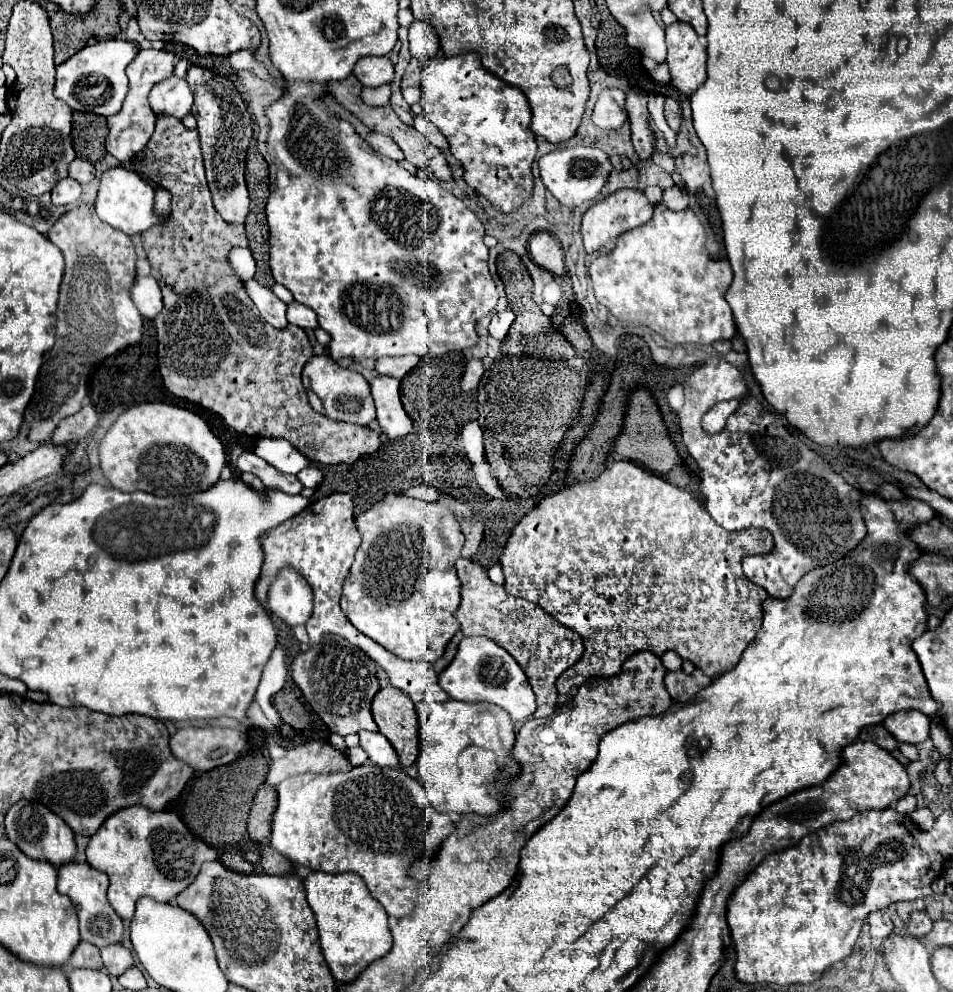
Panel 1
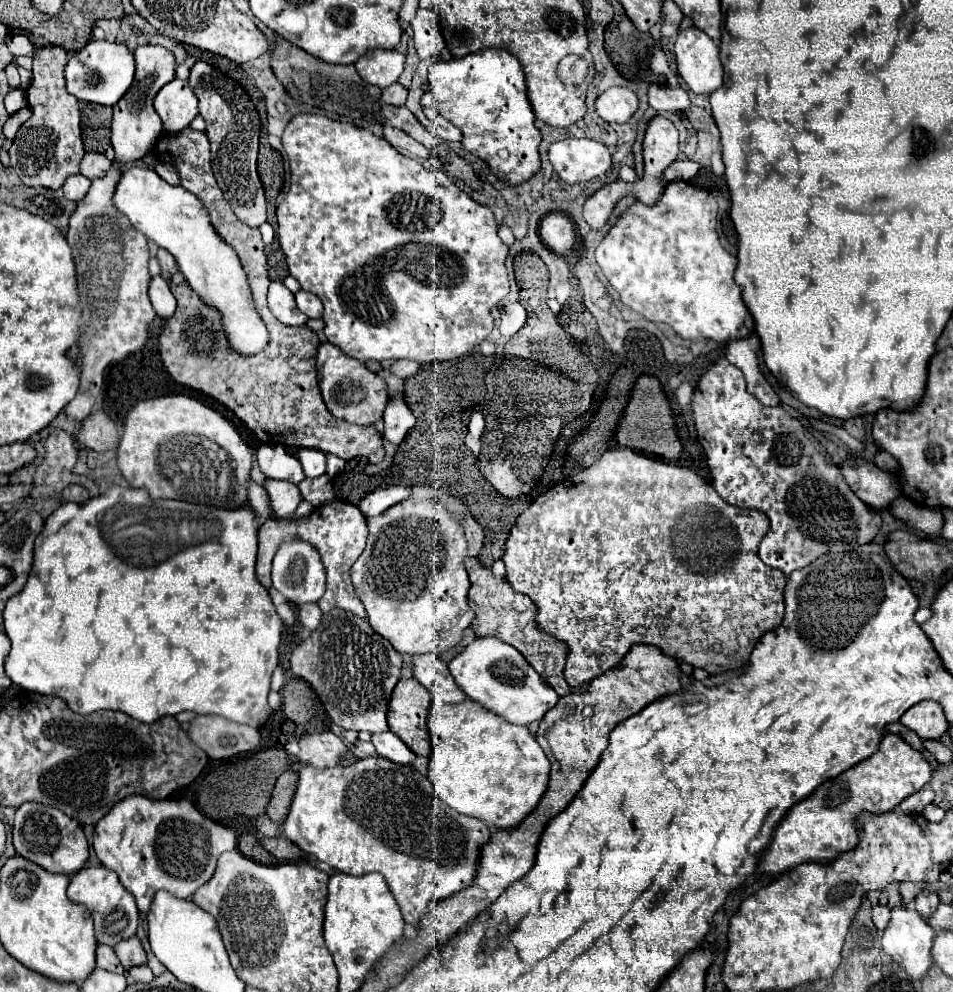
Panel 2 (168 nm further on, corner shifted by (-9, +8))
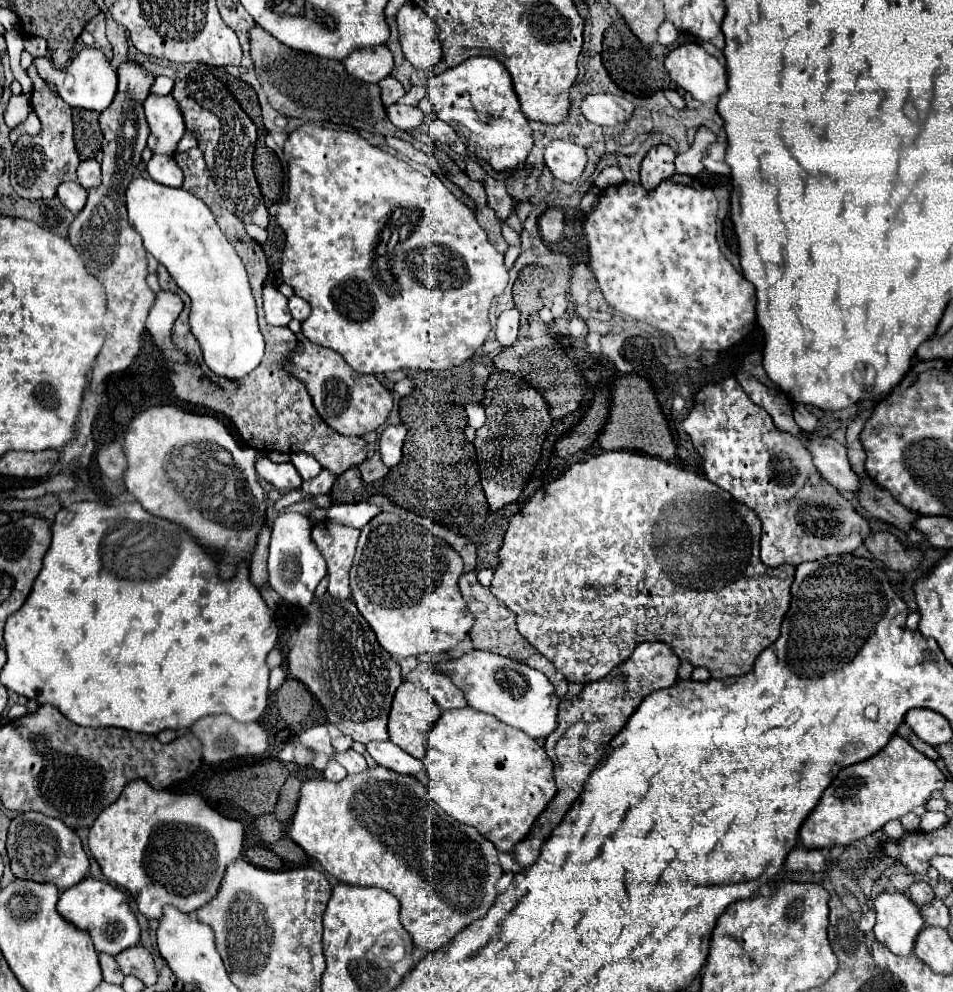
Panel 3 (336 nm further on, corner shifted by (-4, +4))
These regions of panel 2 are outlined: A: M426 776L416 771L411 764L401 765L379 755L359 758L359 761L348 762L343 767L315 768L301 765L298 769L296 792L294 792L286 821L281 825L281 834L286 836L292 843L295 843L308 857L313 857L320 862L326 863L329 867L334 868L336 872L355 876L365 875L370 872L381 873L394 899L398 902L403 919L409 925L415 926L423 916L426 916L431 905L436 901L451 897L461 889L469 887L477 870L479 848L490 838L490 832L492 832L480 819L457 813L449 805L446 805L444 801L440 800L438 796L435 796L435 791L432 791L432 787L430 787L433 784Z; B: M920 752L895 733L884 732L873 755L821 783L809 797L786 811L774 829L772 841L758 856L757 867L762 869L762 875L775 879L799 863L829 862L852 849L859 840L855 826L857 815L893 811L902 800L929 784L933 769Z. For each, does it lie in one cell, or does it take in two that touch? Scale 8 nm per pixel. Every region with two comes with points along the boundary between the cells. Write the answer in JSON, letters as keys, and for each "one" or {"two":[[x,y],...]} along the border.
{"A":"one","B":"one"}

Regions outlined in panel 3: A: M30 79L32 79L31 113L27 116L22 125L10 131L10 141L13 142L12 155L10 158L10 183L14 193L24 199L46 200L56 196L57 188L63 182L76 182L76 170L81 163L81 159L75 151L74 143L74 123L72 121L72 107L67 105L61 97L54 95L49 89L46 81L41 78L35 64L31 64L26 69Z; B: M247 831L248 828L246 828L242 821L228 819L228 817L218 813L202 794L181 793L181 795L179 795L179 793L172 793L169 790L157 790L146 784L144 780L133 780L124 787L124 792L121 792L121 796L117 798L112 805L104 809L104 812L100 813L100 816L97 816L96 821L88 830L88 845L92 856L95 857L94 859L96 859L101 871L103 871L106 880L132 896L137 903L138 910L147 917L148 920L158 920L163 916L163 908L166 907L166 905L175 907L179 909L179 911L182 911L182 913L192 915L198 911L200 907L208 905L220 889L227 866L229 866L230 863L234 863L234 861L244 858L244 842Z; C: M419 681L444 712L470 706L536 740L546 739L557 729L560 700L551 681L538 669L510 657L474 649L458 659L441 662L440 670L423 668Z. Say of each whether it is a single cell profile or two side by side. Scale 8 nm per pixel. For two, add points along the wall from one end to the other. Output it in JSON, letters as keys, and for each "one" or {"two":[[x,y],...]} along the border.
{"A":{"two":[[31,110],[41,123],[40,131],[34,135],[23,134],[14,144]]},"B":"one","C":{"two":[[439,671],[444,672],[461,691],[468,705]]}}

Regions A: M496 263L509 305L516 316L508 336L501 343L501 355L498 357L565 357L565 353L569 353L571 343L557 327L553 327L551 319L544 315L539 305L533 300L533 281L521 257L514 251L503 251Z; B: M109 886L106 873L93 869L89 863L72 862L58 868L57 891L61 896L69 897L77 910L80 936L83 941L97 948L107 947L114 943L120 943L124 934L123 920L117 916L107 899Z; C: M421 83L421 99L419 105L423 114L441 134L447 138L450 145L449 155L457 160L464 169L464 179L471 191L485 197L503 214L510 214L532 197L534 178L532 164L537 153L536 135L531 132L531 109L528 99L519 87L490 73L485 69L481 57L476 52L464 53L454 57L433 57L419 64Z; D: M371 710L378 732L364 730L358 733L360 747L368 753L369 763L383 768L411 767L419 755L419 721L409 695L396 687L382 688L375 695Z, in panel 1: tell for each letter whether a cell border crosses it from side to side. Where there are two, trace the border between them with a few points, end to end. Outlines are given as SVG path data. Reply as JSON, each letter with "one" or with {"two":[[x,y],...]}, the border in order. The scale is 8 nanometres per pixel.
{"A":"one","B":"one","C":"one","D":{"two":[[378,732],[394,748],[400,766]]}}

